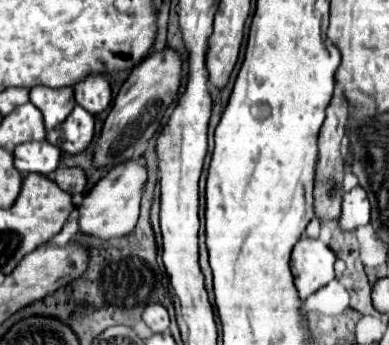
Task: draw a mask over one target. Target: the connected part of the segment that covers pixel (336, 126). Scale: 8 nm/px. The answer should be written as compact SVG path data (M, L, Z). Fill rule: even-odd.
M335 93L331 99L331 105L327 109L327 119L319 131L319 155L317 155L317 177L315 177L315 217L321 221L337 219L341 213L345 161L343 161L339 147L341 147L341 139L345 135L347 115L349 115L349 103L345 103L343 93Z

